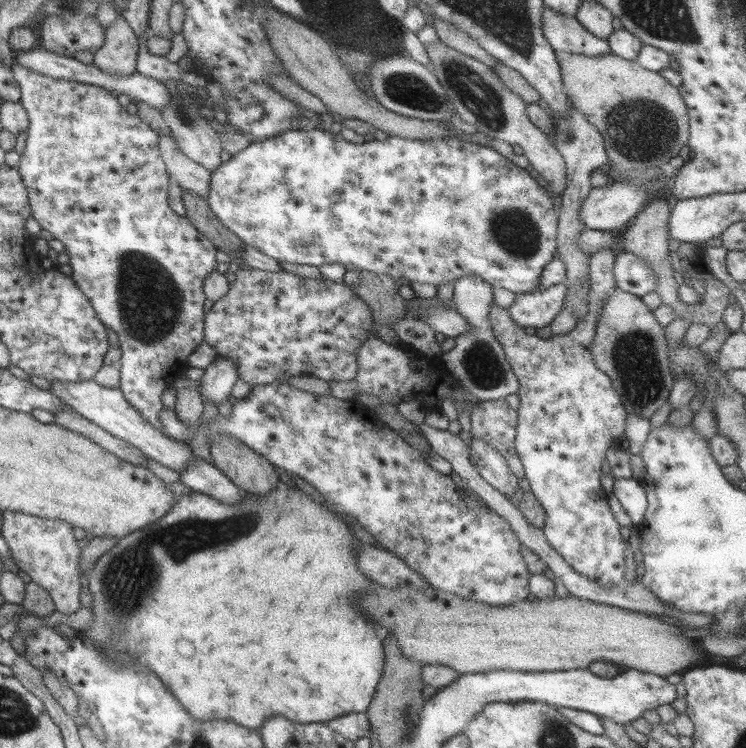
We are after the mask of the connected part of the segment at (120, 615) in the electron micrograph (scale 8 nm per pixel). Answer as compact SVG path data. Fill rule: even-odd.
M273 488L263 496L247 492L247 496L233 506L190 489L187 494L176 500L175 504L171 504L171 508L159 520L123 536L109 552L105 552L94 562L87 577L87 588L93 598L88 609L93 615L93 621L79 636L82 641L101 652L110 664L117 665L119 661L116 659L124 657L129 662L135 660L145 670L153 672L175 696L175 700L189 712L189 716L201 722L229 718L231 722L243 728L259 732L263 720L273 714L279 714L291 722L309 724L325 723L341 715L365 713L372 702L373 693L376 692L384 664L381 640L377 638L373 624L367 622L367 618L363 618L363 614L351 604L353 594L361 588L369 588L371 584L359 570L357 543L361 542L355 538L349 524L343 522L339 515L328 510L326 506L314 502L311 496L304 494L299 488Z

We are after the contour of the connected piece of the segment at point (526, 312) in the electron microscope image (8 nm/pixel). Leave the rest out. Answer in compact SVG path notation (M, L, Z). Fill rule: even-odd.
M566 283L554 284L546 289L518 293L507 309L509 318L521 328L543 328L566 302Z

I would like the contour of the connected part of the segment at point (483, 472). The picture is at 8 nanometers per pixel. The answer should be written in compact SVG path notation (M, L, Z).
M471 438L468 451L477 474L495 490L509 498L518 489L519 479L511 472L503 456L487 442Z

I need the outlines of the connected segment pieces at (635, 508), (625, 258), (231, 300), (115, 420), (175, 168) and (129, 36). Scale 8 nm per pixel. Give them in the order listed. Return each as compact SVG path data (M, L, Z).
M615 477L612 484L612 492L629 516L632 524L639 526L648 505L644 486L639 479Z
M626 251L616 254L613 278L617 289L638 297L655 290L657 283L653 270L636 255Z
M239 269L235 272L235 280L229 284L227 294L213 302L210 309L203 314L203 340L211 345L215 351L216 358L229 358L237 367L237 378L249 383L249 385L269 384L281 382L285 376L307 375L323 381L349 382L354 380L357 374L357 347L367 338L372 338L369 328L373 322L369 306L361 298L353 293L347 284L343 282L330 281L325 278L303 278L283 270L277 272L265 272L257 269Z
M55 380L55 382L50 383L49 390L55 398L65 403L67 407L73 409L79 416L90 420L99 428L115 436L115 438L135 446L147 458L155 460L161 466L167 466L167 468L177 473L189 466L189 460L193 458L189 445L167 437L160 430L151 426L149 421L139 411L129 405L118 386L104 387L93 380L85 380L83 382L59 382L59 380Z
M159 138L158 150L171 181L189 193L207 198L210 170L186 158L172 138Z
M117 16L105 29L105 40L93 53L92 63L111 75L129 75L136 71L137 50L133 29L122 16Z

